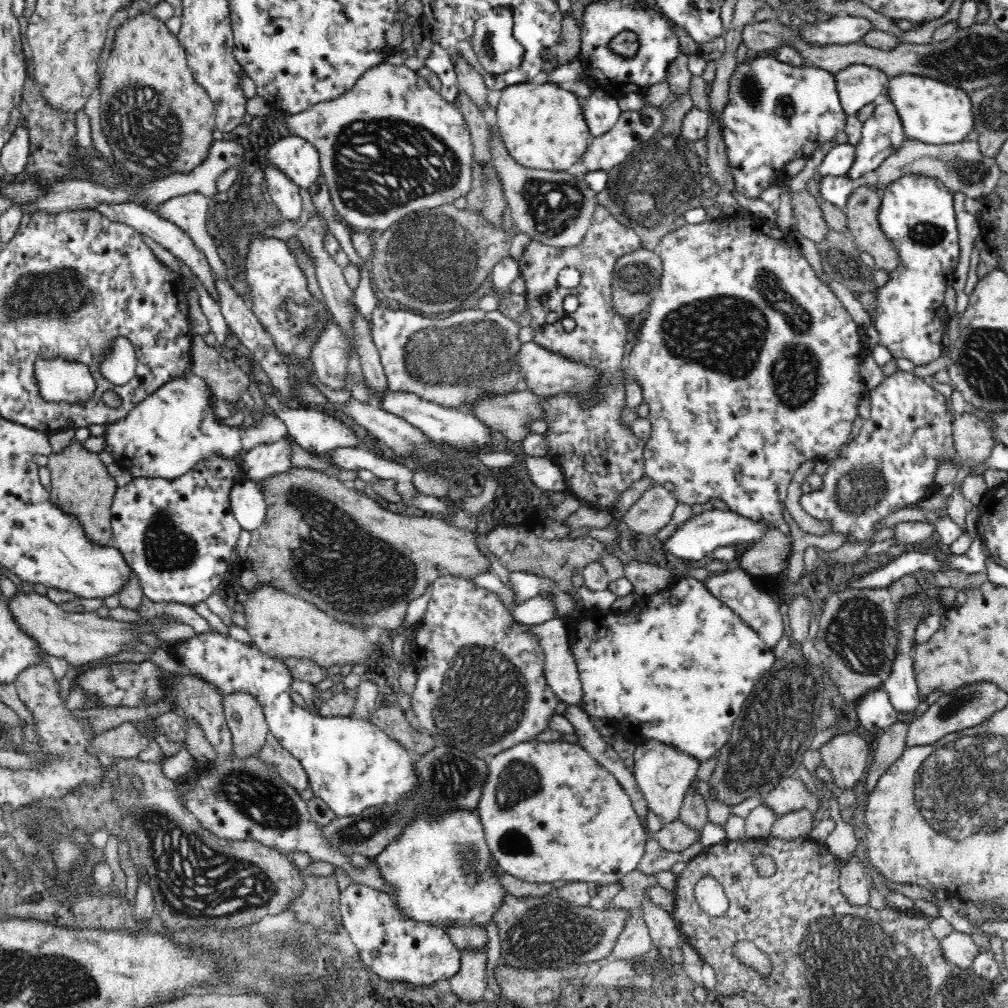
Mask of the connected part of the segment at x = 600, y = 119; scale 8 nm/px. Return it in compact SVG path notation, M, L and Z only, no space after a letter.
M593 87L589 96L577 99L591 138L606 134L623 111L619 107L619 101L602 88Z

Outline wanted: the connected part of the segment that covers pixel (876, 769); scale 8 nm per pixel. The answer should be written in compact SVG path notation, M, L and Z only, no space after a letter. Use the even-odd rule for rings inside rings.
M896 722L880 732L879 737L874 744L874 759L868 767L868 772L864 776L864 785L866 793L869 793L874 786L877 786L878 780L886 772L886 769L907 750L906 738L909 726L905 722Z

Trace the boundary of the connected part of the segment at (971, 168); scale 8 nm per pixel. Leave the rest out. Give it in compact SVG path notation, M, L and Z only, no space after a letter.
M907 136L904 139L906 139L904 146L902 146L896 154L890 154L890 158L886 158L886 160L884 160L884 164L882 164L882 166L877 170L878 180L876 185L880 187L880 190L878 190L880 196L882 190L884 190L884 188L886 188L890 183L893 183L897 178L903 177L908 173L920 173L922 175L928 175L940 179L951 192L962 193L966 197L981 200L987 197L994 190L994 187L999 181L1000 175L1003 173L1000 165L996 163L996 159L982 158L982 155L979 153L977 141L962 141L956 142L956 144L948 143L936 145L916 142L911 138L907 138Z

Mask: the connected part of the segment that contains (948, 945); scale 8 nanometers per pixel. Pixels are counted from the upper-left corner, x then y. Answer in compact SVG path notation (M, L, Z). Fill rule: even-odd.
M955 930L941 943L946 959L963 969L972 969L976 956L981 953L978 942L968 933Z

